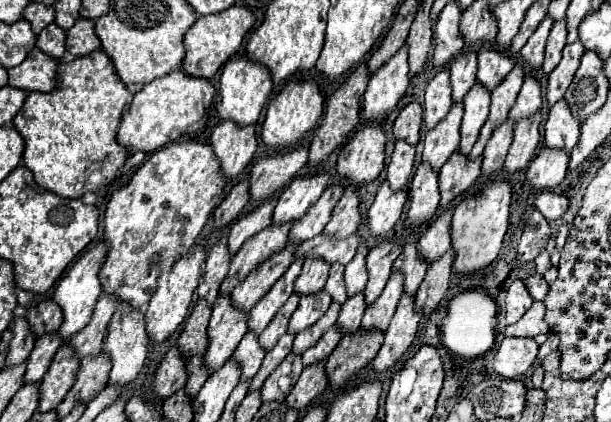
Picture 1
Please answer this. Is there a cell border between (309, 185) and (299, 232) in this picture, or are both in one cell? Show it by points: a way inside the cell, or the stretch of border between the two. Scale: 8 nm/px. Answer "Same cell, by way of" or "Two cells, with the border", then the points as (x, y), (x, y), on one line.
Two cells, with the border (291, 225), (308, 213), (308, 210), (317, 202), (317, 199), (320, 199), (324, 190), (329, 186)

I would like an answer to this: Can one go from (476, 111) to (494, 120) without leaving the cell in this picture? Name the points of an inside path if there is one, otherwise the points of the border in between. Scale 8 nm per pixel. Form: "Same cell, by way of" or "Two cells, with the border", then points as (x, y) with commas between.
Two cells, with the border (468, 157), (478, 139), (482, 126), (484, 126), (490, 115), (491, 92)

